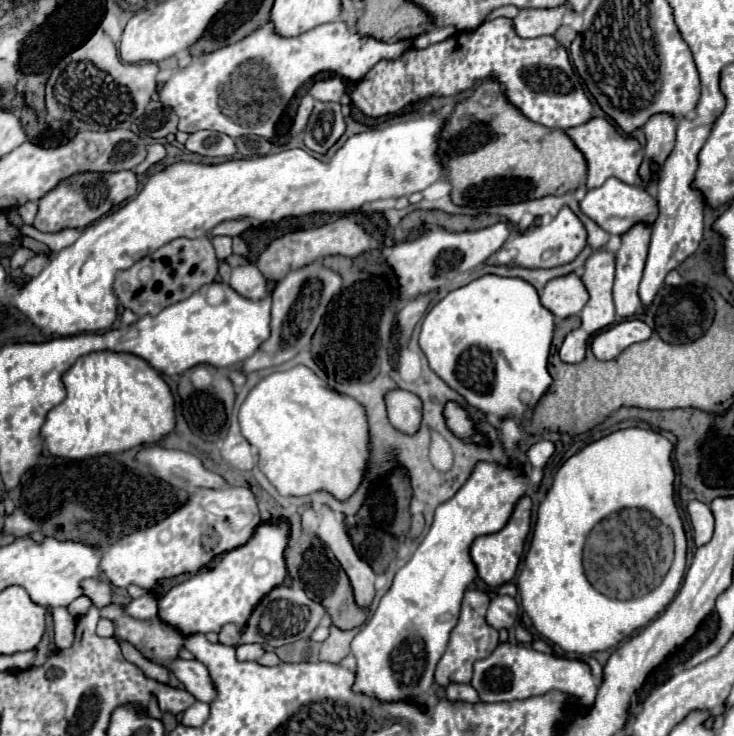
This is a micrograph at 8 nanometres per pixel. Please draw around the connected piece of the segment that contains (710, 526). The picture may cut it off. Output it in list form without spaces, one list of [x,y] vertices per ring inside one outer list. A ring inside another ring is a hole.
[[[692,500],[688,504],[688,514],[694,526],[694,542],[696,546],[704,546],[706,542],[710,542],[712,534],[714,534],[714,516],[708,504],[700,502],[700,500]]]

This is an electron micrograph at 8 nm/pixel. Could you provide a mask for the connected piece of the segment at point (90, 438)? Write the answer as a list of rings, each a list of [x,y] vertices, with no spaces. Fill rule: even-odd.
[[[90,352],[78,358],[76,364],[64,374],[62,380],[68,394],[58,406],[54,406],[48,412],[46,422],[42,426],[46,448],[54,456],[68,458],[68,460],[84,460],[102,454],[122,454],[132,448],[158,444],[176,426],[174,396],[170,386],[162,380],[162,376],[152,366],[148,366],[142,358],[134,354]]]

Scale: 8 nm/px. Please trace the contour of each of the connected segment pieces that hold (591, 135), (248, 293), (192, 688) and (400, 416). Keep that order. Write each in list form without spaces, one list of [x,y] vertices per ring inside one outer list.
[[[590,118],[586,124],[574,126],[564,130],[566,136],[574,142],[574,146],[582,152],[586,166],[588,166],[588,180],[586,188],[602,186],[610,176],[626,182],[626,184],[638,184],[638,166],[642,162],[642,146],[624,134],[616,130],[614,124],[610,124],[606,118]]]
[[[246,264],[246,266],[232,268],[230,286],[238,294],[246,296],[248,300],[264,300],[270,294],[264,276],[260,274],[260,270],[254,264]]]
[[[174,660],[170,664],[170,670],[176,674],[176,678],[186,686],[186,690],[200,702],[212,702],[216,698],[216,688],[210,678],[208,668],[198,660]]]
[[[394,388],[384,394],[384,402],[388,410],[388,420],[396,430],[406,434],[414,434],[418,430],[422,416],[422,400],[416,394]]]

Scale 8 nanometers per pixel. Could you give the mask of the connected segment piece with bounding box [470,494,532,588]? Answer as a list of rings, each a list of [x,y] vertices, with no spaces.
[[[524,494],[514,510],[512,510],[512,516],[508,520],[508,524],[494,532],[494,534],[486,534],[486,536],[478,536],[470,548],[470,556],[472,556],[472,562],[478,570],[478,576],[492,588],[496,586],[502,586],[506,582],[510,582],[516,574],[516,568],[518,568],[518,562],[520,562],[520,556],[522,556],[522,550],[524,550],[524,538],[526,534],[530,532],[530,496]]]

